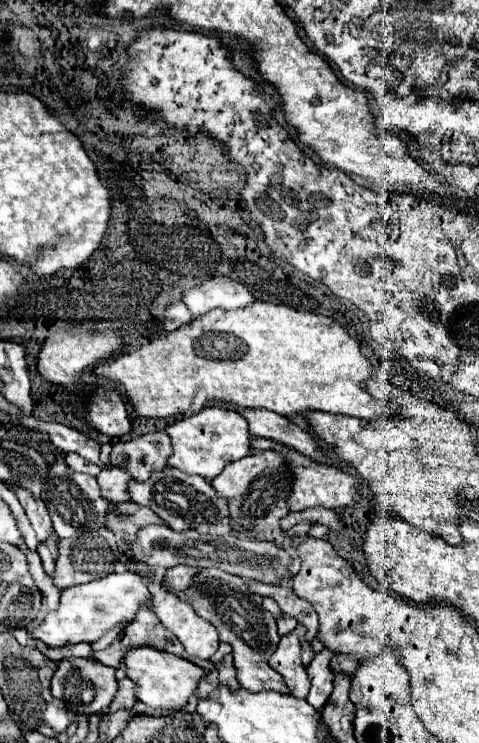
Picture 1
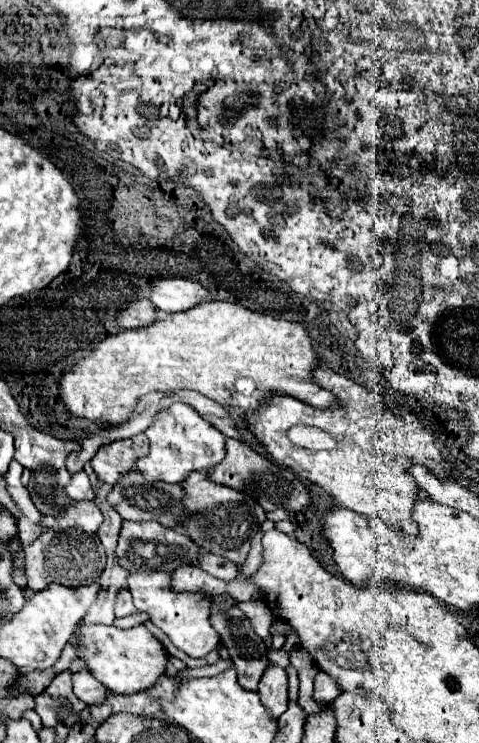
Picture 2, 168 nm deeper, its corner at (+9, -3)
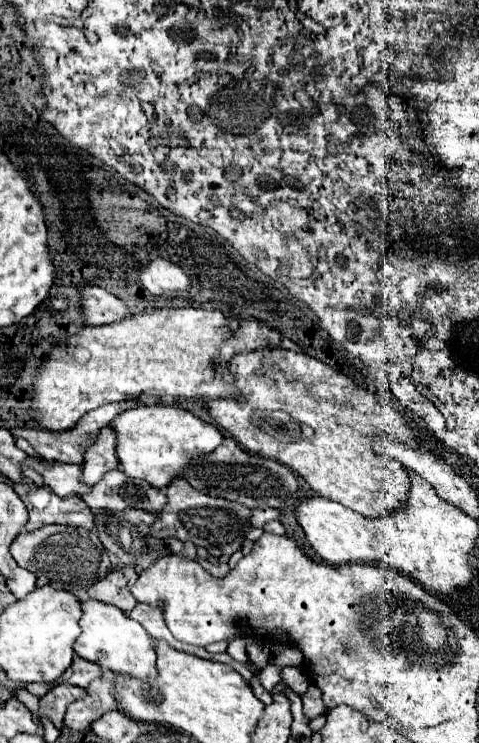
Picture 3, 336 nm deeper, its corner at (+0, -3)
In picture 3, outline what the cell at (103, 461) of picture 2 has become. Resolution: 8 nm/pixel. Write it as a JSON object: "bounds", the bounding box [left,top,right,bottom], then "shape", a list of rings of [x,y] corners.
{"bounds":[82,427,118,485],"shape":[[[108,427],[98,431],[96,441],[84,451],[84,463],[82,463],[82,483],[94,485],[102,479],[102,475],[110,469],[118,467],[118,459],[114,453],[116,437],[114,431]]]}

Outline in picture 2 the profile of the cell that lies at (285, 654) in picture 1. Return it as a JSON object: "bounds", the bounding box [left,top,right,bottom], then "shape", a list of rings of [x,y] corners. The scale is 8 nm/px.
{"bounds":[259,663,287,719],"shape":[[[269,663],[267,671],[261,677],[259,683],[259,697],[261,703],[265,705],[265,709],[269,711],[269,715],[273,715],[273,719],[279,719],[281,713],[285,713],[287,709],[287,673],[285,669],[281,669],[275,663]]]}

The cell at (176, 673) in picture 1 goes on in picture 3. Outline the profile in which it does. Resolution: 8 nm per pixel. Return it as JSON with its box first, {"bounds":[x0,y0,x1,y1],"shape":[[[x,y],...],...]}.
{"bounds":[74,599,156,679],"shape":[[[96,599],[80,601],[80,607],[82,607],[82,619],[80,619],[82,633],[74,643],[76,655],[110,671],[118,671],[142,679],[156,677],[156,653],[152,649],[152,637],[140,623],[132,621],[122,609]]]}

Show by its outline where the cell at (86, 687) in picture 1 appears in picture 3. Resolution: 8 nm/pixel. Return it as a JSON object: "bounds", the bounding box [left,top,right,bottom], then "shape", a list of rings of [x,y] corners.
{"bounds":[34,683,84,727],"shape":[[[60,683],[56,685],[46,697],[40,699],[40,707],[38,711],[34,713],[34,721],[40,723],[40,717],[48,717],[54,727],[62,727],[62,721],[64,721],[64,713],[68,709],[68,705],[72,701],[76,701],[78,697],[82,697],[84,689],[82,687],[74,687],[70,683]]]}

